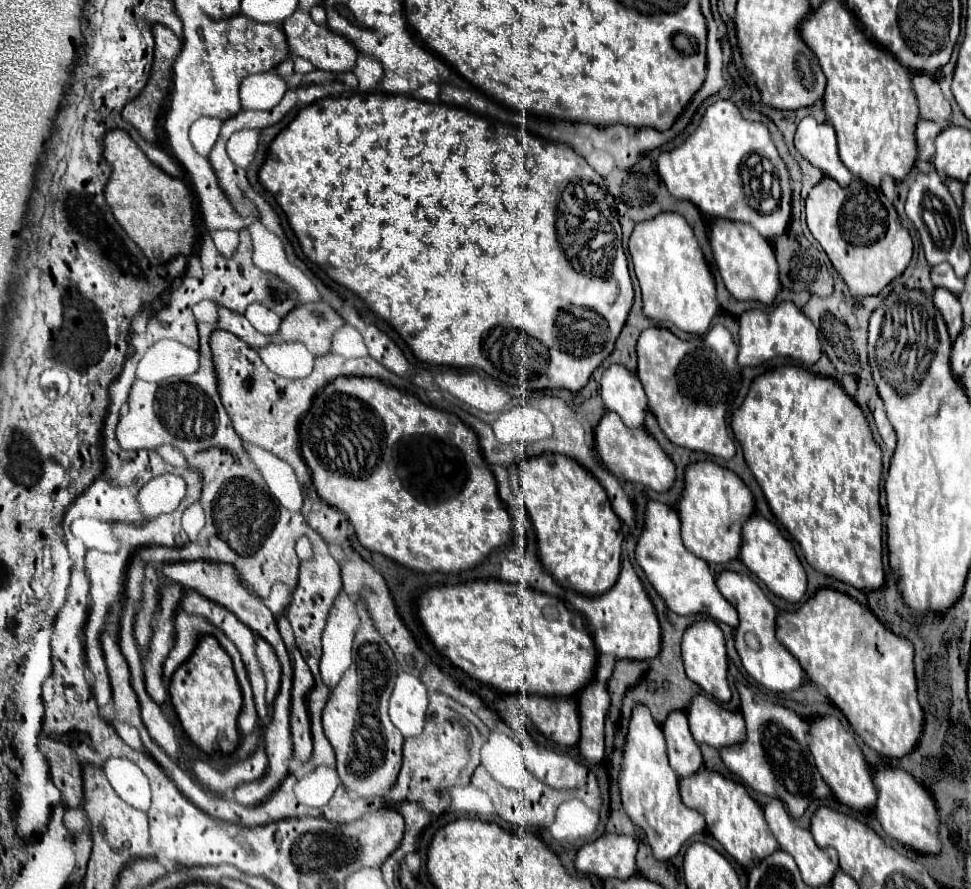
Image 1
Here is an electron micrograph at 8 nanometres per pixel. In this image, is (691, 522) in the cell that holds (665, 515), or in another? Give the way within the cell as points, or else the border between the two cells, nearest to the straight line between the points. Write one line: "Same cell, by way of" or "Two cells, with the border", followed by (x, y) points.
Two cells, with the border (676, 507), (681, 523), (681, 538), (686, 549), (712, 566)

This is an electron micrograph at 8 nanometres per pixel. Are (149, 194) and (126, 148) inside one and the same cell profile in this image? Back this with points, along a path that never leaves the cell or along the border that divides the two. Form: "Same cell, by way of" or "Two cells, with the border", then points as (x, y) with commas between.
Same cell, by way of (133, 168)

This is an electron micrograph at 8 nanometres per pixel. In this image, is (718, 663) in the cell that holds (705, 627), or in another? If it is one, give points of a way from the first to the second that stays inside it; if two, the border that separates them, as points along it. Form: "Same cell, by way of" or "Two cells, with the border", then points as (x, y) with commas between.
Same cell, by way of (714, 662)

